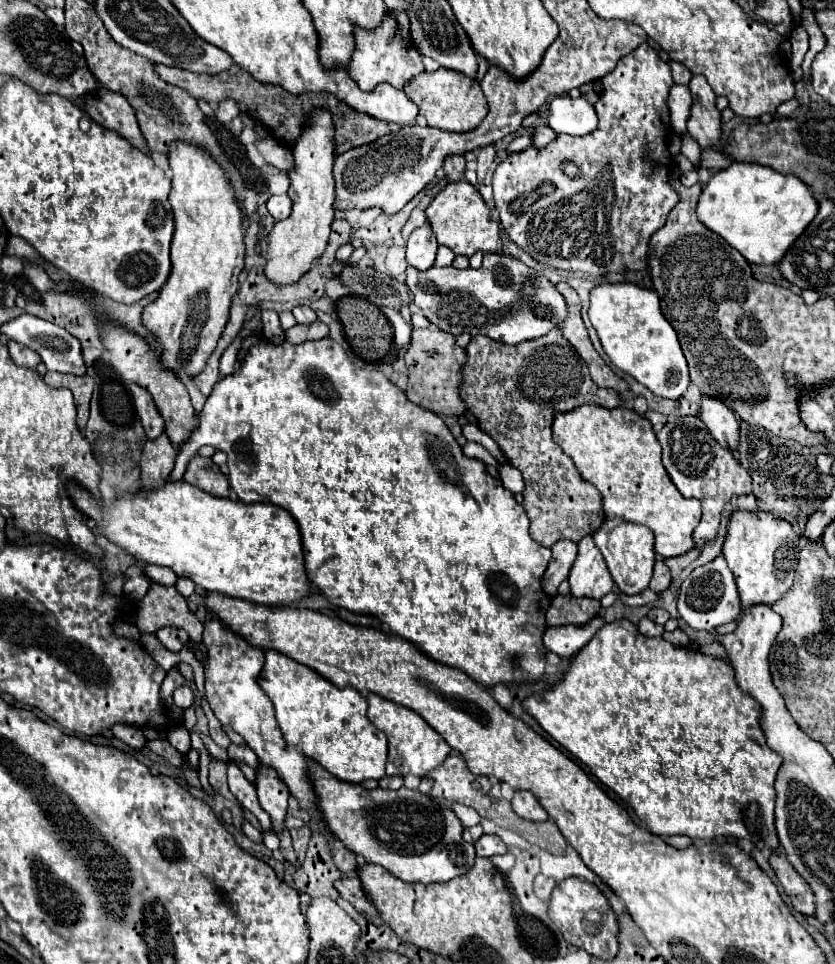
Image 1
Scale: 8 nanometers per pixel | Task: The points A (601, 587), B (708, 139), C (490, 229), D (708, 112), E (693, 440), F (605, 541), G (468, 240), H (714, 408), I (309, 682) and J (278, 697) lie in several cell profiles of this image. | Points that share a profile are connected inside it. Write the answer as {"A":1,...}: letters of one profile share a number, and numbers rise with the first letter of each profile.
{"A":1,"B":2,"C":3,"D":2,"E":4,"F":5,"G":3,"H":6,"I":7,"J":7}

